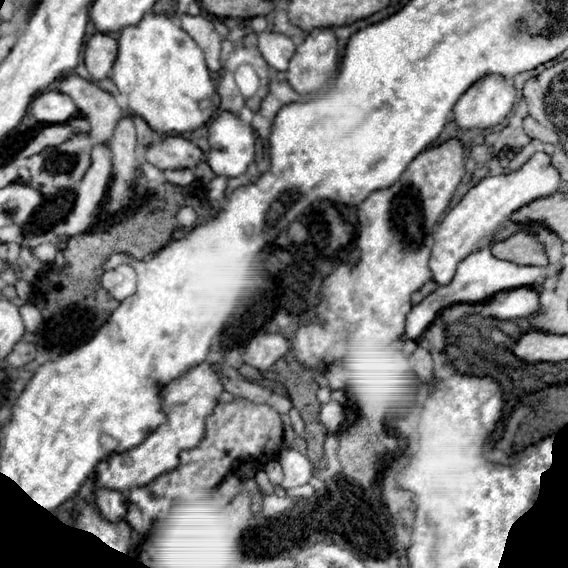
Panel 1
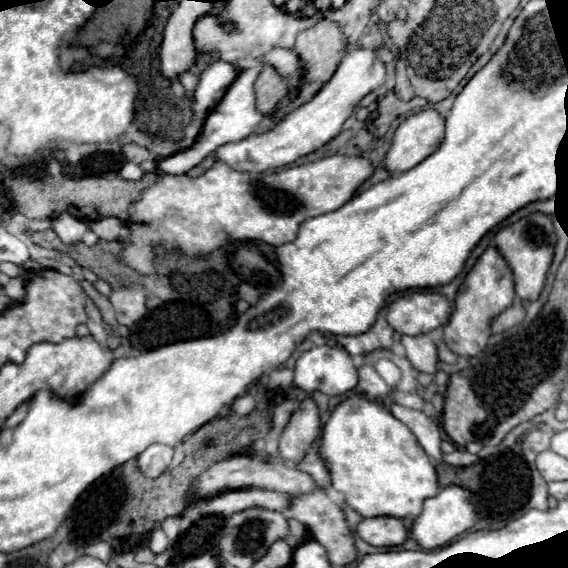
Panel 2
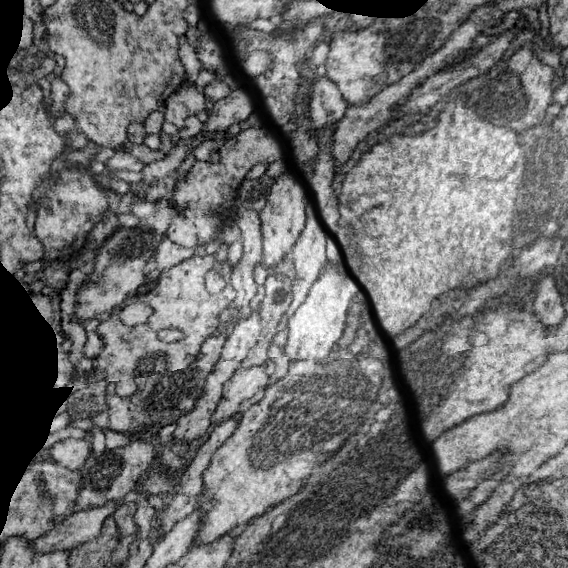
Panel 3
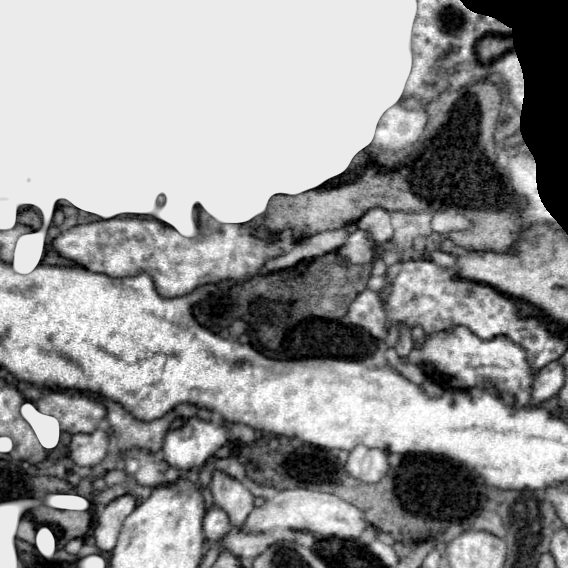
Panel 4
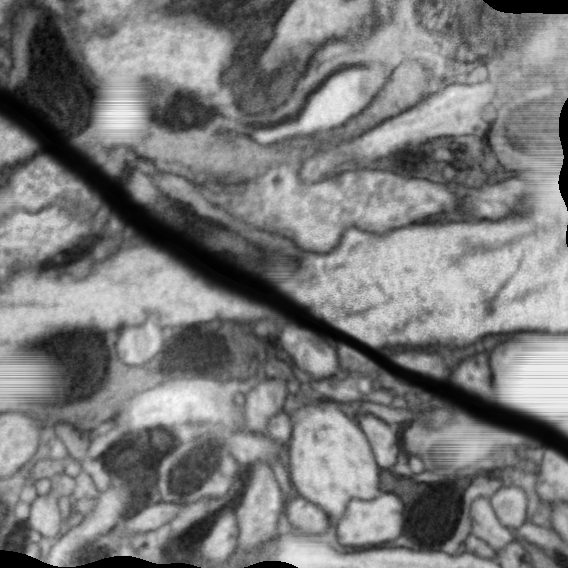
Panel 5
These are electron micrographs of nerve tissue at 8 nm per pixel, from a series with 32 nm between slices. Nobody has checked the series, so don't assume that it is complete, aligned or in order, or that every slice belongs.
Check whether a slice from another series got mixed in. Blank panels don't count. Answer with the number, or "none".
3

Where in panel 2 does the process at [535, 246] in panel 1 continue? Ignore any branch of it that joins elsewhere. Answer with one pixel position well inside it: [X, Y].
[272, 88]

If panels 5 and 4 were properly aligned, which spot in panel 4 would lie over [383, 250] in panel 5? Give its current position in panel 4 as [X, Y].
[111, 296]

